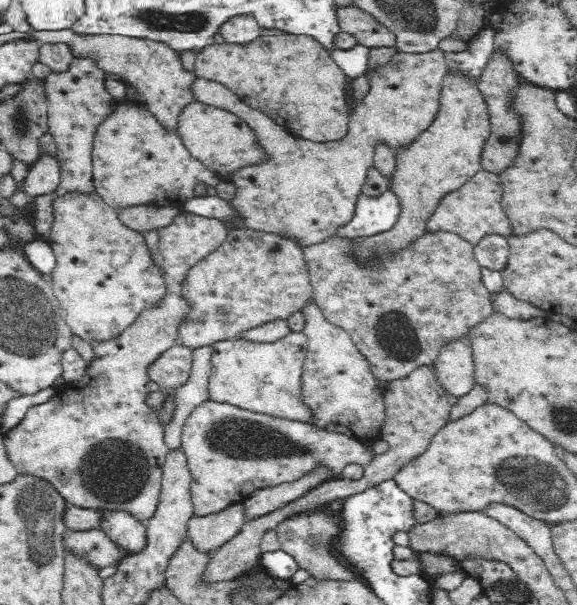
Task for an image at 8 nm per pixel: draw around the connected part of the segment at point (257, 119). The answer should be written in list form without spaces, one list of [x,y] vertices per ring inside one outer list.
[[[435,49],[427,53],[397,52],[391,63],[374,76],[371,91],[359,108],[350,113],[348,132],[343,141],[317,143],[291,136],[287,130],[277,125],[266,114],[252,109],[243,99],[221,82],[193,78],[188,93],[200,103],[222,109],[229,109],[245,120],[258,133],[259,140],[273,152],[270,165],[259,168],[243,169],[235,177],[237,194],[231,204],[245,214],[247,227],[269,233],[289,232],[301,238],[303,246],[318,244],[329,239],[332,231],[343,222],[351,219],[355,200],[362,191],[366,171],[373,166],[373,152],[377,140],[385,140],[395,147],[408,144],[420,131],[423,131],[435,119],[439,109],[439,92],[442,75],[446,68],[446,53]]]

